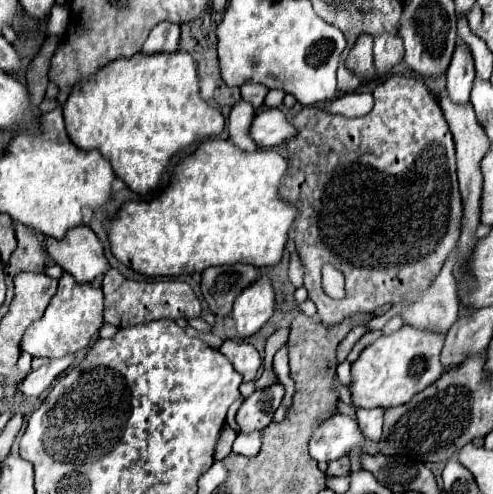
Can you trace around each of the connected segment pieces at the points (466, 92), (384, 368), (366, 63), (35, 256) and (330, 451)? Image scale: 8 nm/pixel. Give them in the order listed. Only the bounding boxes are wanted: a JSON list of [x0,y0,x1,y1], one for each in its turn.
[[446,41,476,103],[350,325,444,409],[346,35,374,79],[4,223,44,285],[308,415,364,461]]

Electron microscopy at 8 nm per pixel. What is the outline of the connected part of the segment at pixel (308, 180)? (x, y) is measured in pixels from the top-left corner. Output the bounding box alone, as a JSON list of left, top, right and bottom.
[282,75,462,325]

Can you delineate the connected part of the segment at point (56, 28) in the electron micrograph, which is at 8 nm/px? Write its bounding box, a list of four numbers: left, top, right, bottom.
[46,5,68,35]

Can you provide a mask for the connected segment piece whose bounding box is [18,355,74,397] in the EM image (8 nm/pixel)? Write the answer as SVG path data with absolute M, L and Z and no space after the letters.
M68 355L62 359L52 359L50 363L38 367L38 369L32 369L26 375L26 379L18 385L18 391L24 397L40 397L50 387L50 383L72 363L72 359L74 359L74 355Z

